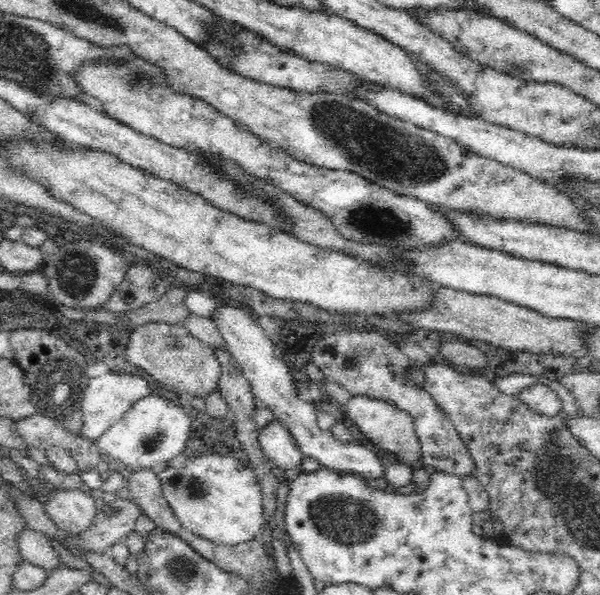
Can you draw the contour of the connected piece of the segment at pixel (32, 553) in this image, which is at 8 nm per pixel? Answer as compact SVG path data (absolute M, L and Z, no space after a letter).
M25 528L16 538L18 554L28 562L37 564L50 572L63 565L60 554L50 544L50 537L43 532Z

